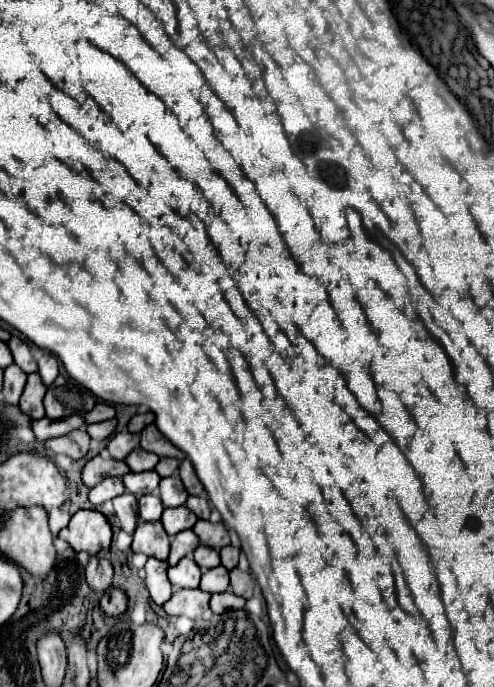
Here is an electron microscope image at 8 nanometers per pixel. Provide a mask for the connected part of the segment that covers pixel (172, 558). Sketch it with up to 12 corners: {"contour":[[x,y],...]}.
{"contour":[[189,529],[171,541],[169,565],[193,553],[199,547],[199,537]]}

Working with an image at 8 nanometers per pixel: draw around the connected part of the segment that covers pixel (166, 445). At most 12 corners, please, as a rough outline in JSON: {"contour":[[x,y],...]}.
{"contour":[[155,425],[141,431],[141,447],[159,457],[185,459]]}

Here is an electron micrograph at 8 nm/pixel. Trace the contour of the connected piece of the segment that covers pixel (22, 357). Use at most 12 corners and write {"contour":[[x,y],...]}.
{"contour":[[11,337],[9,349],[25,373],[35,373],[37,363],[21,337]]}

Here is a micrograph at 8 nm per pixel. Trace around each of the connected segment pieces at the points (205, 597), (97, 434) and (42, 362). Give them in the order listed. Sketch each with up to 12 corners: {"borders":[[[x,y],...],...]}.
{"borders":[[[179,589],[163,605],[167,615],[197,619],[209,609],[211,595]],[[117,419],[87,425],[91,439],[105,441],[115,433]],[[45,353],[39,363],[41,379],[51,385],[59,375],[59,361]]]}

